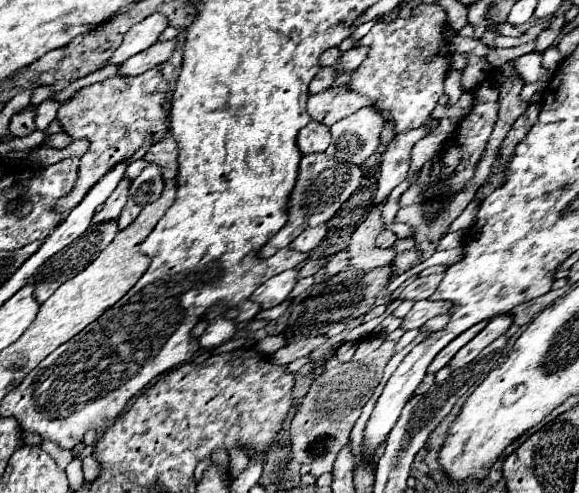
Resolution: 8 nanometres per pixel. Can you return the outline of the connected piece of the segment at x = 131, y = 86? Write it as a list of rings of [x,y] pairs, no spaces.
[[[152,68],[136,78],[112,76],[98,84],[86,86],[60,106],[56,120],[60,122],[62,132],[72,140],[86,138],[90,146],[82,156],[78,182],[74,184],[70,194],[54,204],[54,212],[70,212],[72,206],[78,206],[78,202],[82,202],[82,198],[86,196],[86,190],[90,190],[90,186],[94,186],[94,182],[98,182],[98,178],[102,178],[106,170],[112,170],[118,162],[122,162],[122,158],[130,158],[136,150],[140,150],[148,136],[154,136],[152,142],[158,142],[168,134],[168,92],[170,84],[164,80],[162,72],[158,68]]]

